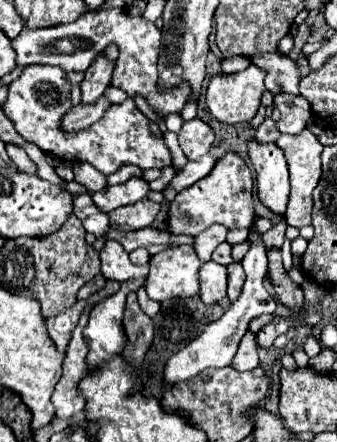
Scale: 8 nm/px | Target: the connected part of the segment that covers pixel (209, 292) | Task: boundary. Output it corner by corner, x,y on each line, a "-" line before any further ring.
205,262
199,268
199,298
203,304
215,304
227,296
227,268
217,262

